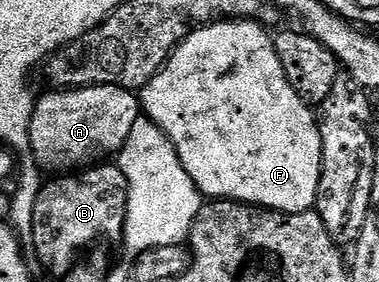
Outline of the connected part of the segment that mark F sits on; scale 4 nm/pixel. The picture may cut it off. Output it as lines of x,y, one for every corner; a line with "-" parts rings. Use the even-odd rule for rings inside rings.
230,19
214,21
212,25
202,25
193,30
180,45
174,49
165,66
157,72
145,88
140,90
139,100
144,116
155,122
171,139
187,175
196,183
197,190
209,199
228,199
243,201
246,205
256,205
263,209
276,209
279,213
308,213
317,204
319,179
321,178
321,132
317,126
314,110
291,87
279,63
279,55
273,50
273,37
266,26
251,20

